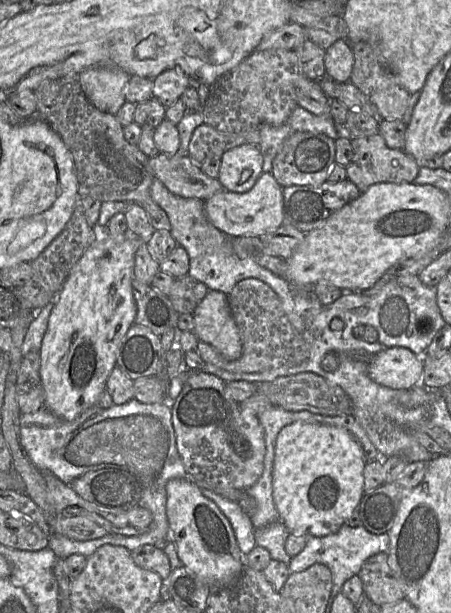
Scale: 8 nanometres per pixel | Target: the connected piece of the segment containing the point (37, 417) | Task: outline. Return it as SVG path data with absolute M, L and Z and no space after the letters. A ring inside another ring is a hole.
M186 369L167 383L167 400L162 403L142 403L136 398L109 408L94 405L72 421L57 417L46 407L37 412L21 414L21 444L31 461L42 472L56 476L71 484L87 472L102 468L120 468L136 477L142 488L140 507L148 509L153 521L150 529L137 536L107 534L88 541L75 541L52 533L49 547L57 558L66 559L73 554L91 556L99 547L107 544L123 546L129 551L146 544L162 547L170 540L170 528L166 514L166 484L175 478L188 478L183 461L178 453L172 424L171 405L181 393L187 378L194 370Z

